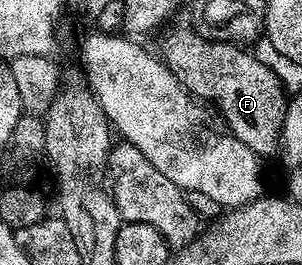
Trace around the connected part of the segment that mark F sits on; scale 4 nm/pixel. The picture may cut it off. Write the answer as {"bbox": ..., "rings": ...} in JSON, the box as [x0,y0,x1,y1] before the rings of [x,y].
{"bbox":[158,26,286,157],"rings":[[[191,26],[188,27],[172,27],[165,33],[164,40],[160,43],[160,51],[158,50],[159,58],[172,70],[174,77],[178,77],[180,84],[197,100],[205,99],[220,110],[221,117],[228,122],[227,130],[235,135],[238,141],[242,141],[242,145],[250,148],[257,157],[275,156],[286,106],[286,92],[280,86],[280,79],[273,71],[266,69],[266,65],[262,65],[251,50],[235,43],[206,39],[199,31]]]}

